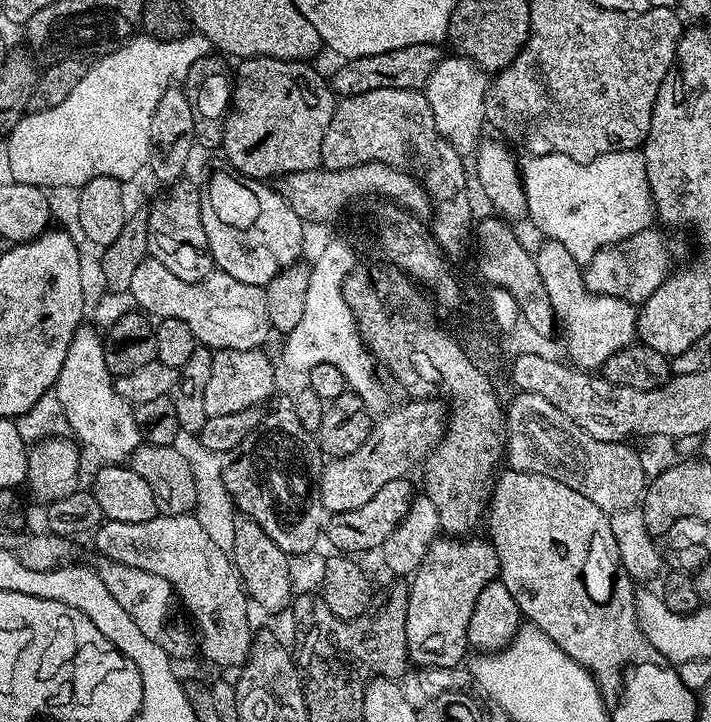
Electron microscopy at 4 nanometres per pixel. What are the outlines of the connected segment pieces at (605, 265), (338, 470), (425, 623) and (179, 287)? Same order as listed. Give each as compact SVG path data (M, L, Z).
M653 226L634 234L622 243L609 244L586 265L589 290L598 298L619 298L635 304L643 305L644 301L666 282L673 271L672 252L668 249L668 240Z
M412 398L409 404L401 406L397 412L384 416L372 425L372 432L349 456L329 459L320 474L320 497L325 513L349 512L358 510L386 482L402 480L409 475L412 467L419 465L428 453L446 436L446 425L450 419L449 409L440 398Z
M441 535L426 550L426 558L422 558L422 562L416 567L411 577L405 626L408 658L413 665L450 669L465 663L464 651L469 651L470 648L468 627L470 626L470 614L474 614L474 602L478 602L478 594L482 594L482 586L486 586L500 575L498 554L494 550L491 539L472 539Z
M149 258L138 266L138 270L134 270L127 292L141 313L186 322L186 326L194 330L197 341L206 348L250 350L260 348L263 340L270 336L263 287L238 282L238 278L230 278L230 274L219 270L213 270L204 279L191 284L182 282L182 278L174 278L174 274L166 270L164 261Z

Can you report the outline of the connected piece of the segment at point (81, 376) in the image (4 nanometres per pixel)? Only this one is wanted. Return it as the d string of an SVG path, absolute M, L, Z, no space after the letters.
M81 326L77 329L70 350L66 350L66 362L62 362L54 391L58 402L62 402L71 435L84 448L88 447L100 462L124 462L141 444L142 437L133 405L127 404L118 394L116 381L106 366L101 333L92 328Z

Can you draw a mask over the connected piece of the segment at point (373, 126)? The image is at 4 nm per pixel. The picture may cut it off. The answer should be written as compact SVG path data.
M383 88L382 90L370 90L370 94L354 94L353 96L345 96L339 101L334 110L334 118L330 118L330 126L326 126L326 138L322 138L322 158L321 165L330 170L346 170L350 166L358 166L366 162L386 162L386 166L394 166L403 172L410 172L412 177L420 184L423 184L430 193L431 203L436 208L436 221L430 224L430 233L435 240L440 251L444 253L449 261L455 262L464 256L464 251L469 251L470 241L474 236L474 215L472 216L472 200L468 197L468 176L470 180L470 172L464 169L465 157L458 150L454 150L454 146L450 146L450 142L446 142L446 138L442 138L442 134L438 134L438 126L434 126L434 113L430 111L430 102L425 98L423 91L419 88L411 88L410 90L394 90L393 88Z

